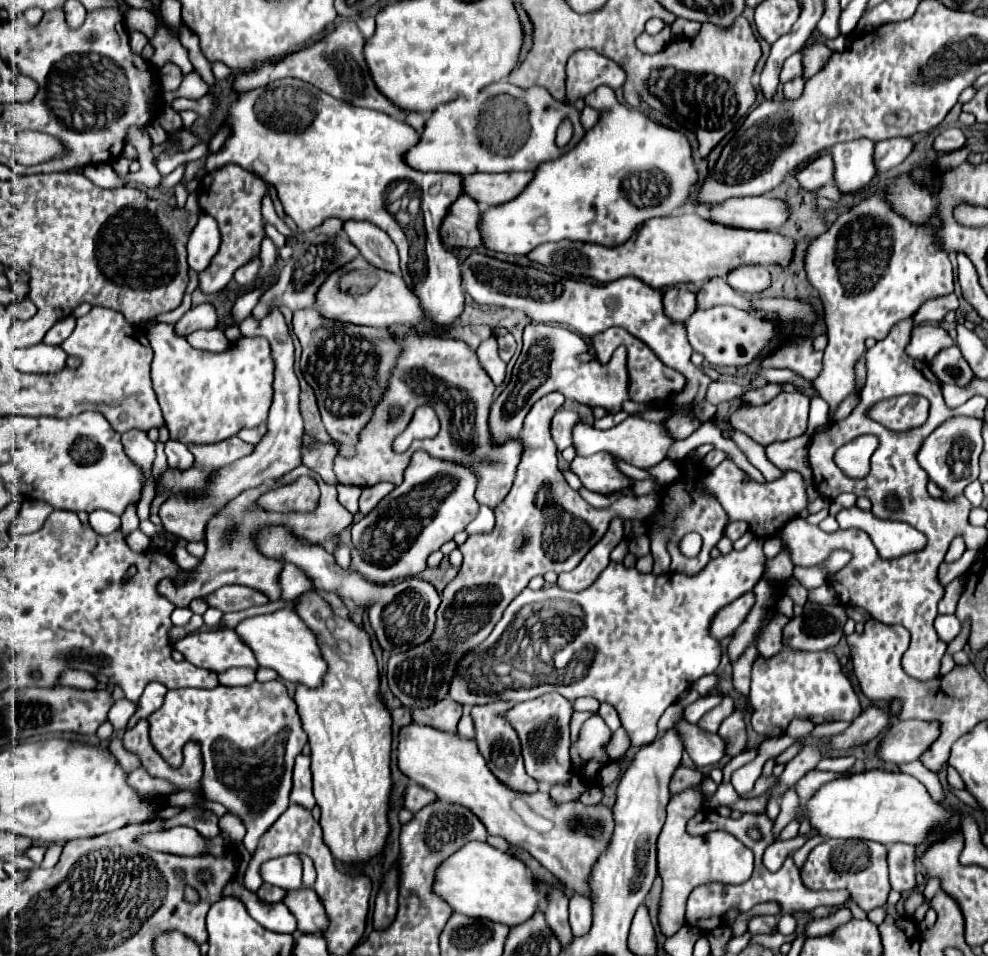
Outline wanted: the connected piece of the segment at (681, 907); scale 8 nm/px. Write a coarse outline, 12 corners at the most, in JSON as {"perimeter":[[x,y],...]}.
{"perimeter":[[702,791],[672,795],[658,839],[658,925],[684,925],[694,887],[740,885],[752,851],[733,835],[686,833]]}

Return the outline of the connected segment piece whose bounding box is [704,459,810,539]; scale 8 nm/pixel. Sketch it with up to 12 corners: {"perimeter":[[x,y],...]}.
{"perimeter":[[732,459],[706,475],[730,521],[770,539],[810,503],[804,479],[746,481]]}

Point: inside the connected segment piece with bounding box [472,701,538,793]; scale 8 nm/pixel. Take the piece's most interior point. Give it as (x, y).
(497, 741)

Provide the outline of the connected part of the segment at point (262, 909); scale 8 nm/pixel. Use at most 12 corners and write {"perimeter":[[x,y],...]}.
{"perimeter":[[238,879],[224,895],[242,899],[252,919],[276,933],[296,931],[284,903],[266,903],[244,889]]}

